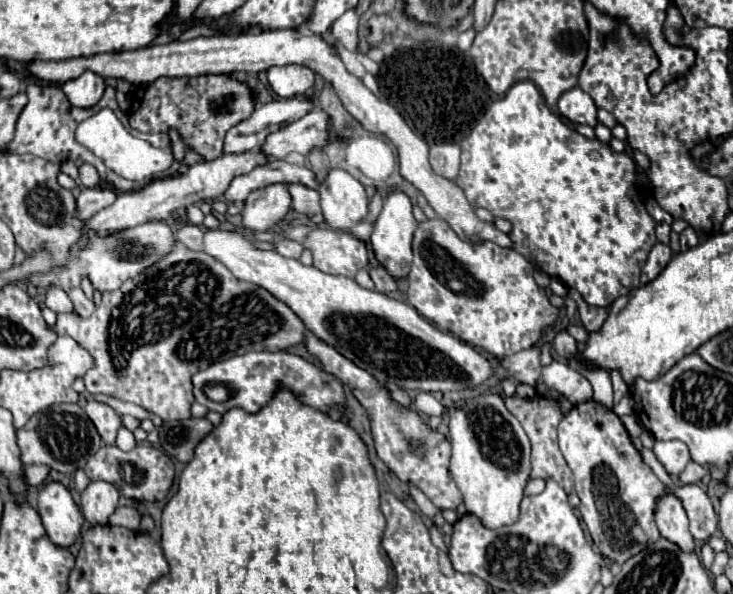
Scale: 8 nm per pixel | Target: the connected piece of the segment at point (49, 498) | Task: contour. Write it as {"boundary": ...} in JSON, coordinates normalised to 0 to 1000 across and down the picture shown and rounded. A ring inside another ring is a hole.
{"boundary":[[[68,810],[52,833],[52,864],[71,914],[95,921],[109,901],[115,870],[95,827],[82,810]]]}

